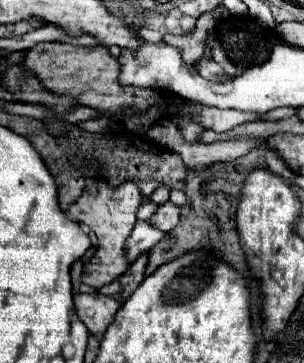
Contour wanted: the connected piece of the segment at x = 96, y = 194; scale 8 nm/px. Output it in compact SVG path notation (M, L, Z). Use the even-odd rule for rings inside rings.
M94 179L92 183L86 185L84 193L68 207L68 217L72 221L88 225L98 237L98 247L96 247L92 259L88 259L82 269L80 281L84 285L100 289L100 287L112 283L122 273L126 273L126 269L130 265L124 257L124 243L126 243L126 237L130 235L130 231L134 229L136 209L140 203L142 203L142 195L134 183L122 183L120 187L108 187L106 183L100 183Z

